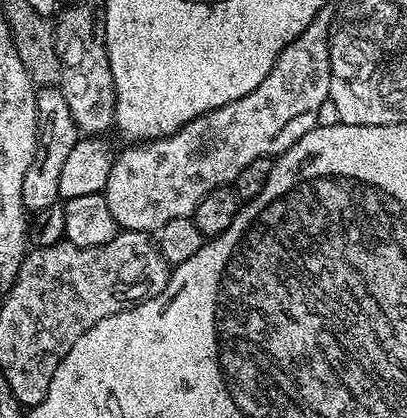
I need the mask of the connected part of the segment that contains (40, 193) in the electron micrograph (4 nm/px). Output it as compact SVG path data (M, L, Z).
M60 89L37 90L37 129L39 145L23 176L21 192L21 202L29 212L51 208L59 202L59 176L63 173L63 160L67 160L73 145L79 141L77 125L71 120L71 108L67 108L67 100L63 100Z

